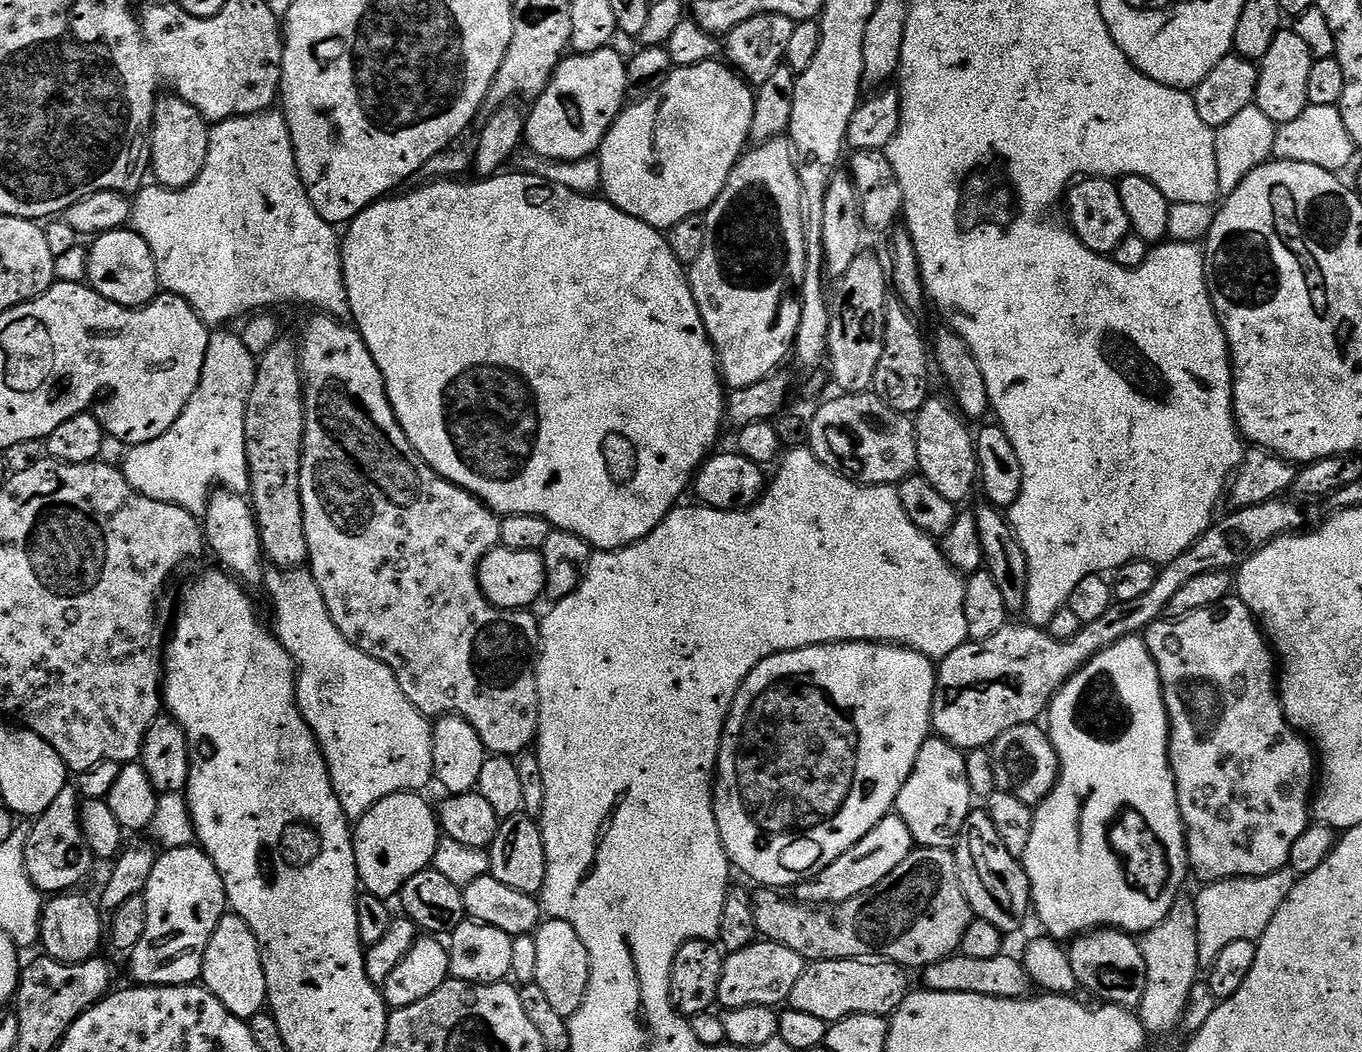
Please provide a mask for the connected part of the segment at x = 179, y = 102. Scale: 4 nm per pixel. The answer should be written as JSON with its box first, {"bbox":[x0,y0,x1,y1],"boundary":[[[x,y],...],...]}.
{"bbox":[148,94,209,188],"boundary":[[[160,94],[156,97],[154,114],[152,115],[152,130],[148,137],[148,154],[150,157],[151,175],[156,175],[155,183],[162,188],[185,188],[202,174],[202,166],[206,166],[206,150],[208,149],[209,121],[190,102],[171,94]]]}

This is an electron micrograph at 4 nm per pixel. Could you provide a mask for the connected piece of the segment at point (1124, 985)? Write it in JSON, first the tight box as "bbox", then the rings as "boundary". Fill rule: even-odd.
{"bbox":[1066,926,1146,1010],"boundary":[[[1105,926],[1075,937],[1066,949],[1071,969],[1083,991],[1097,996],[1100,999],[1097,1001],[1104,1004],[1129,1010],[1139,1009],[1142,994],[1146,994],[1146,958],[1142,958],[1142,950],[1135,935]]]}

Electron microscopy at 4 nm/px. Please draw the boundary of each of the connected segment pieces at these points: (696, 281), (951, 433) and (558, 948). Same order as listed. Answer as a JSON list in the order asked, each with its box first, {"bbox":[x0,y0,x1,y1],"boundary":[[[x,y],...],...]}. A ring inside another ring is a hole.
[{"bbox":[688,138,806,389],"boundary":[[[787,138],[767,140],[765,144],[755,145],[751,150],[745,151],[744,155],[740,157],[740,161],[734,166],[722,194],[718,194],[718,198],[708,207],[707,212],[703,213],[706,222],[706,250],[702,250],[698,262],[690,265],[688,282],[692,285],[692,293],[696,299],[698,310],[702,314],[702,322],[706,326],[708,336],[716,351],[716,361],[720,364],[721,377],[729,389],[754,386],[766,379],[767,376],[773,375],[783,365],[780,363],[787,356],[789,359],[796,343],[798,322],[802,318],[800,287],[804,285],[804,271],[806,270],[806,234],[804,233],[802,182],[798,178],[798,170],[792,153],[792,141]]]},{"bbox":[915,398,978,506],"boundary":[[[930,398],[915,413],[916,441],[918,442],[919,475],[942,498],[946,498],[952,504],[960,506],[962,502],[975,489],[978,484],[978,469],[976,466],[976,441],[974,432],[971,432],[969,421],[947,399],[936,400]]]},{"bbox":[534,919,590,1018],"boundary":[[[545,919],[536,929],[534,937],[538,950],[537,976],[534,982],[542,986],[553,1010],[570,1018],[578,1006],[582,1006],[582,998],[586,998],[586,986],[590,982],[590,958],[586,954],[586,946],[582,946],[582,938],[578,938],[574,926],[561,920]]]}]

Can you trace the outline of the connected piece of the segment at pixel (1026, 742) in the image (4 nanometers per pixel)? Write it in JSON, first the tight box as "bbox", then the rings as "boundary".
{"bbox":[990,723,1060,806],"boundary":[[[1039,723],[1023,724],[1014,726],[1014,730],[1006,730],[1006,734],[990,745],[990,751],[999,791],[1012,792],[1014,798],[1022,798],[1022,802],[1035,806],[1041,804],[1054,790],[1060,776],[1060,759],[1047,731]]]}

